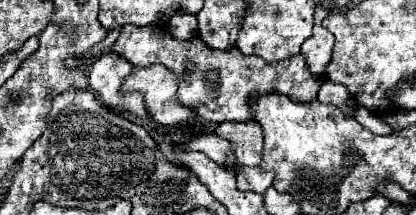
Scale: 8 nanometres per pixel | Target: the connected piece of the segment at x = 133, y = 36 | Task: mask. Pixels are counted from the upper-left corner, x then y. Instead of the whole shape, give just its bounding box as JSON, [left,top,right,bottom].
[111,25,323,123]

